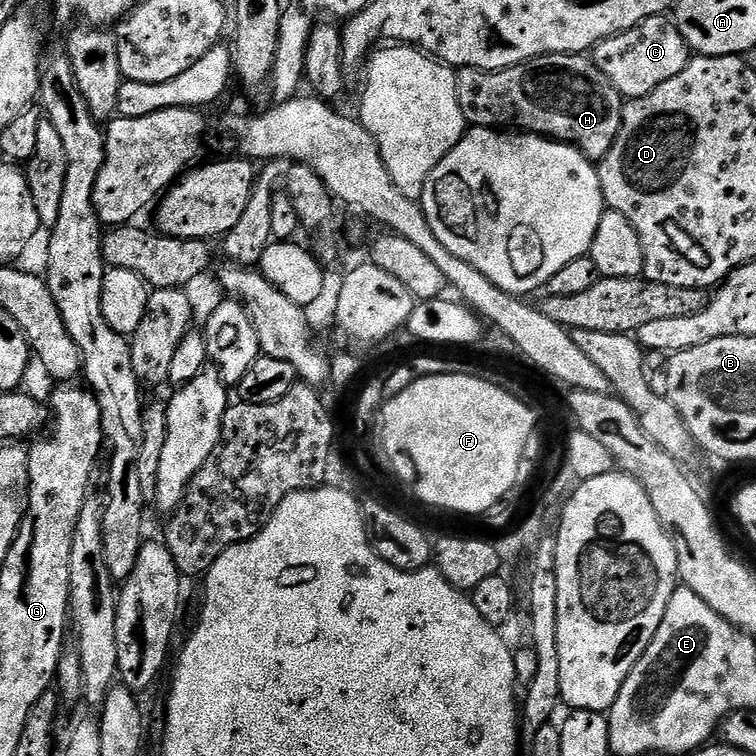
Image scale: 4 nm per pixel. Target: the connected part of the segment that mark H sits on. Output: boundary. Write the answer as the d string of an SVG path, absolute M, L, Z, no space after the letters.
M587 55L539 56L501 72L462 68L456 72L458 106L474 128L523 130L571 144L593 162L604 159L622 126L625 97Z

